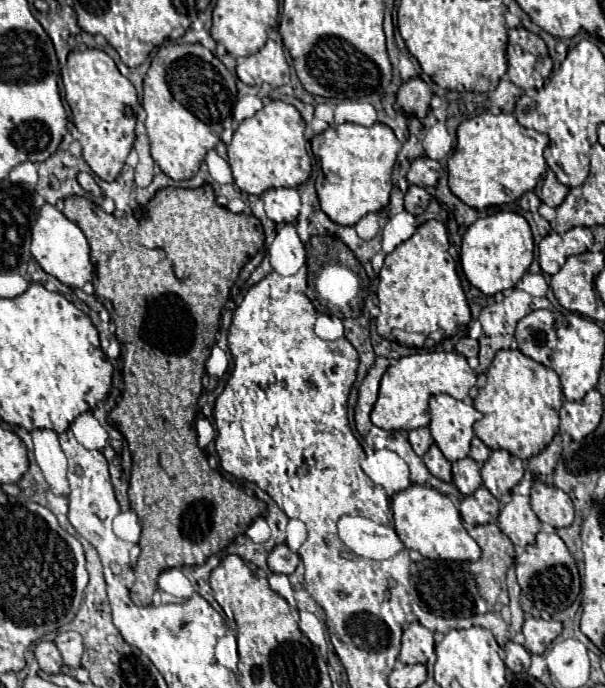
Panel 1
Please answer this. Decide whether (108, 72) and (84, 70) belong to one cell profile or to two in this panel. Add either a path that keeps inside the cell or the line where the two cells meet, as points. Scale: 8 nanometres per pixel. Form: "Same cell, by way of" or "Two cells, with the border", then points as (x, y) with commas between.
Same cell, by way of (101, 77)

